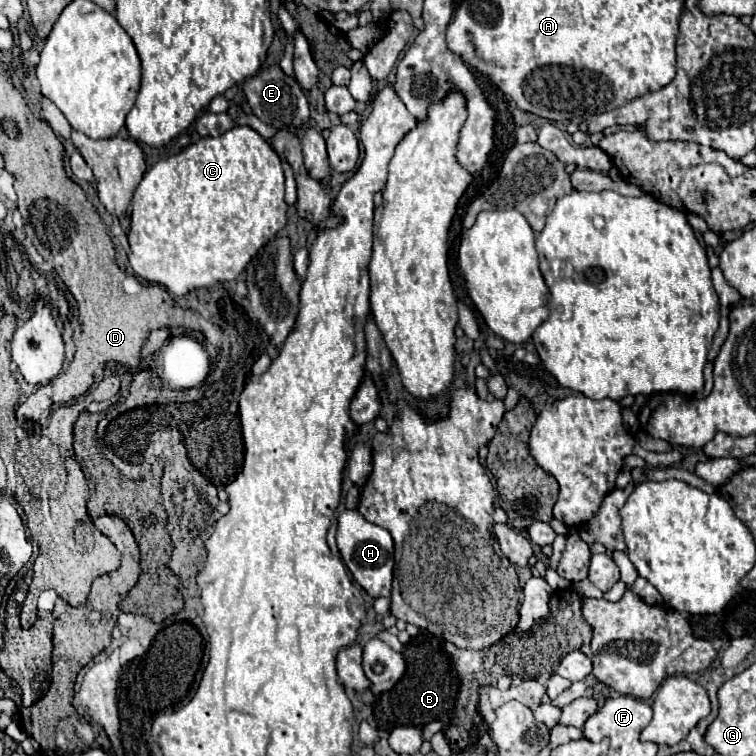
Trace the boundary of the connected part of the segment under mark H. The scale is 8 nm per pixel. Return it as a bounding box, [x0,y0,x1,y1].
[336,511,394,597]

